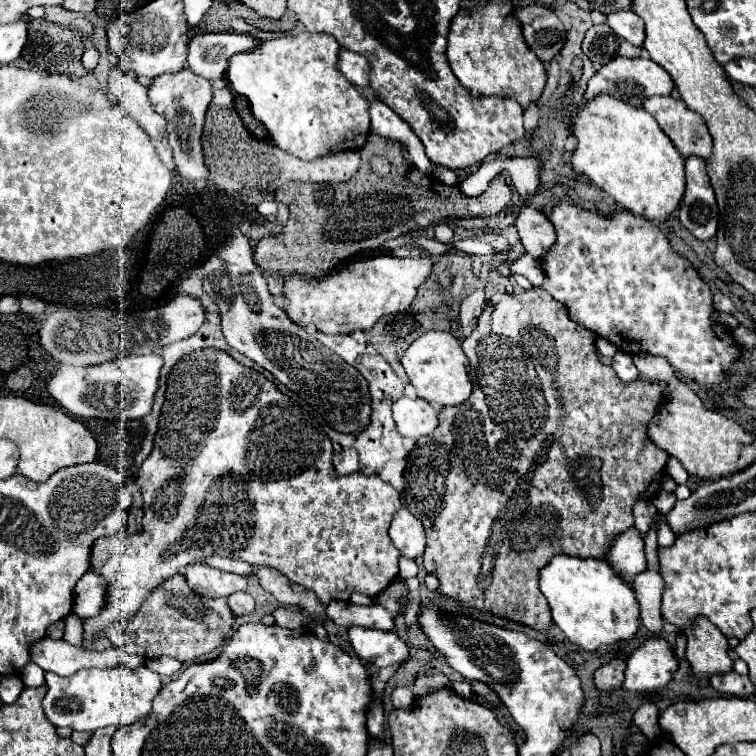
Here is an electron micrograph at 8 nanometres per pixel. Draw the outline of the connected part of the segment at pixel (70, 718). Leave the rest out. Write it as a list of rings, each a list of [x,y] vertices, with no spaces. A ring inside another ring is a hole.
[[[116,666],[78,670],[68,678],[62,678],[54,672],[46,672],[46,684],[48,694],[42,702],[46,718],[54,726],[94,732],[106,726],[128,726],[140,718],[146,718],[152,710],[152,702],[158,690],[162,688],[162,678],[146,666],[140,666],[136,670]]]

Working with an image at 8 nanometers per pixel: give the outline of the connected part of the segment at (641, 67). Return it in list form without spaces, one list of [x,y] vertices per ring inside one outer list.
[[[618,56],[614,60],[610,60],[606,66],[602,66],[588,82],[588,90],[586,90],[586,98],[594,98],[596,94],[608,92],[610,96],[640,108],[644,104],[646,98],[652,96],[668,96],[674,88],[672,78],[668,76],[668,72],[662,70],[662,66],[658,66],[656,62],[648,60],[648,58],[624,58]]]

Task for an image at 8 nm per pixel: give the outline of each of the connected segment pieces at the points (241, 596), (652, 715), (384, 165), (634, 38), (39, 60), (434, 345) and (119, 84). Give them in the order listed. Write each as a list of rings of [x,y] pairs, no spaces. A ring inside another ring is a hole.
[[[236,592],[236,594],[228,596],[228,606],[234,616],[244,616],[254,610],[254,598],[246,592]]]
[[[644,702],[636,712],[634,712],[634,722],[642,730],[642,734],[652,742],[660,734],[658,726],[658,708],[654,702]]]
[[[374,156],[374,158],[370,160],[370,168],[372,168],[372,172],[376,172],[378,176],[386,176],[386,174],[390,172],[390,164],[388,164],[388,160],[382,158],[382,156]]]
[[[618,10],[608,14],[606,24],[624,40],[628,40],[630,44],[642,46],[644,42],[644,22],[632,14],[630,10]]]
[[[32,20],[28,26],[28,42],[24,46],[22,58],[30,62],[34,68],[44,72],[58,72],[68,76],[86,76],[88,70],[82,66],[82,52],[84,52],[84,40],[80,34],[70,32],[64,26],[58,26],[48,20]]]
[[[426,332],[420,336],[402,356],[402,366],[416,388],[418,396],[432,406],[458,406],[468,400],[472,392],[472,380],[468,374],[468,358],[460,348],[460,342],[448,332]]]
[[[116,68],[116,70],[112,70],[112,76],[110,76],[110,90],[114,92],[114,96],[122,104],[122,108],[148,132],[162,162],[170,164],[172,148],[168,144],[166,120],[152,110],[152,104],[148,98],[148,88],[142,86],[134,76]]]

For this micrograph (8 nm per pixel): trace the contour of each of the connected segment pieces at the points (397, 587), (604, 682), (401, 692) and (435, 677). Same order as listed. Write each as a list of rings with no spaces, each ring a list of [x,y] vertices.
[[[398,578],[398,580],[392,582],[386,590],[382,590],[378,596],[374,596],[374,602],[380,604],[382,608],[386,608],[392,616],[402,614],[402,612],[410,606],[406,582],[404,582],[402,578]]]
[[[616,656],[614,660],[610,660],[608,664],[600,666],[596,670],[596,686],[600,686],[602,690],[612,690],[622,686],[624,682],[624,670],[626,670],[626,658],[624,656]]]
[[[398,686],[398,688],[392,692],[392,706],[394,706],[394,708],[408,708],[412,702],[414,702],[412,688],[408,688],[408,686]]]
[[[428,672],[428,674],[422,674],[416,678],[414,682],[414,694],[416,696],[424,696],[432,690],[438,690],[438,688],[444,688],[444,686],[450,686],[452,682],[446,678],[446,676],[440,676],[438,672]]]

